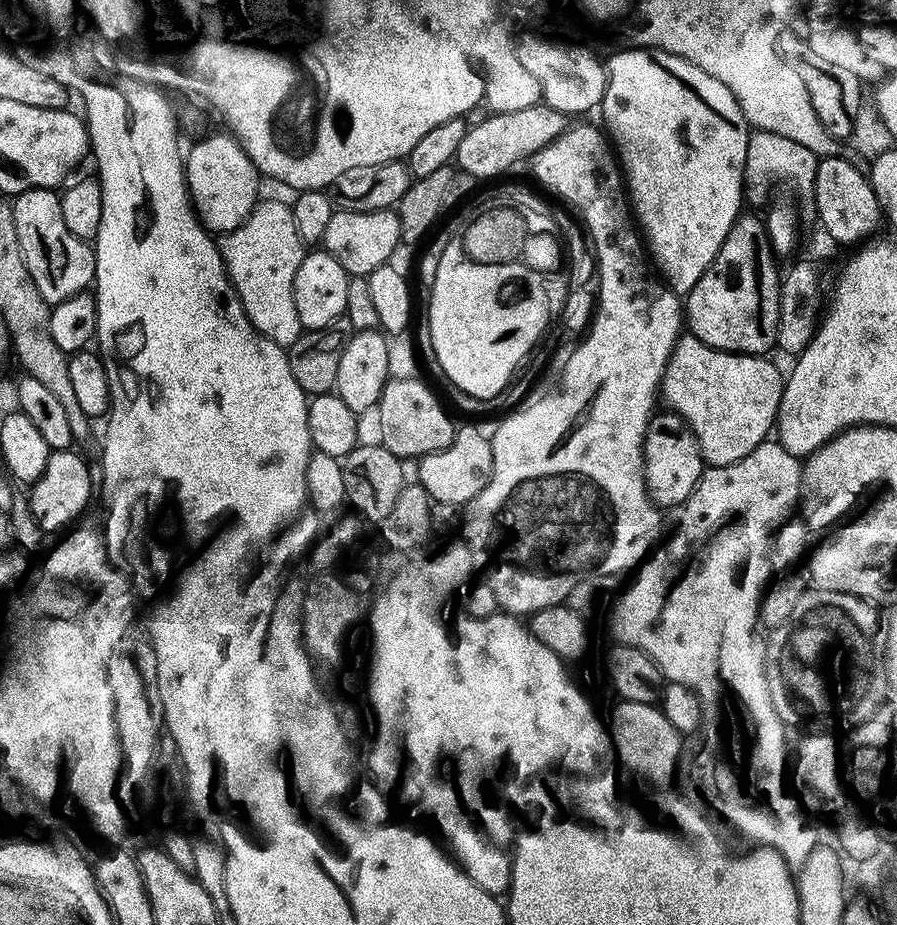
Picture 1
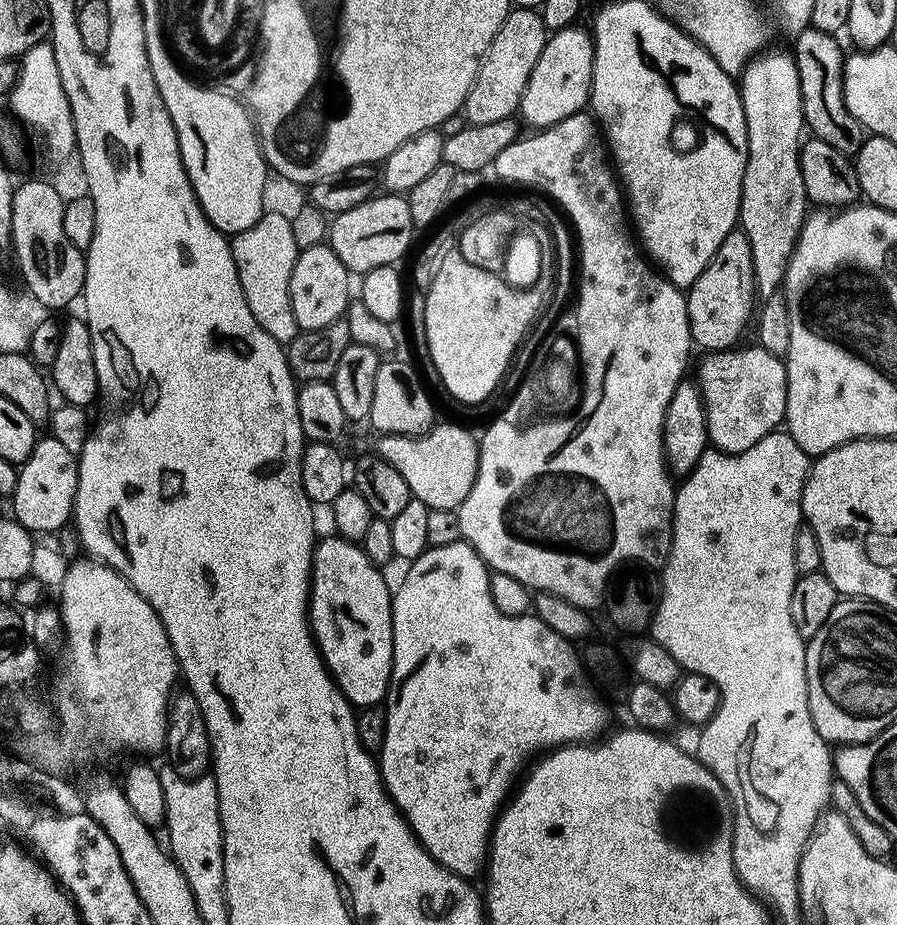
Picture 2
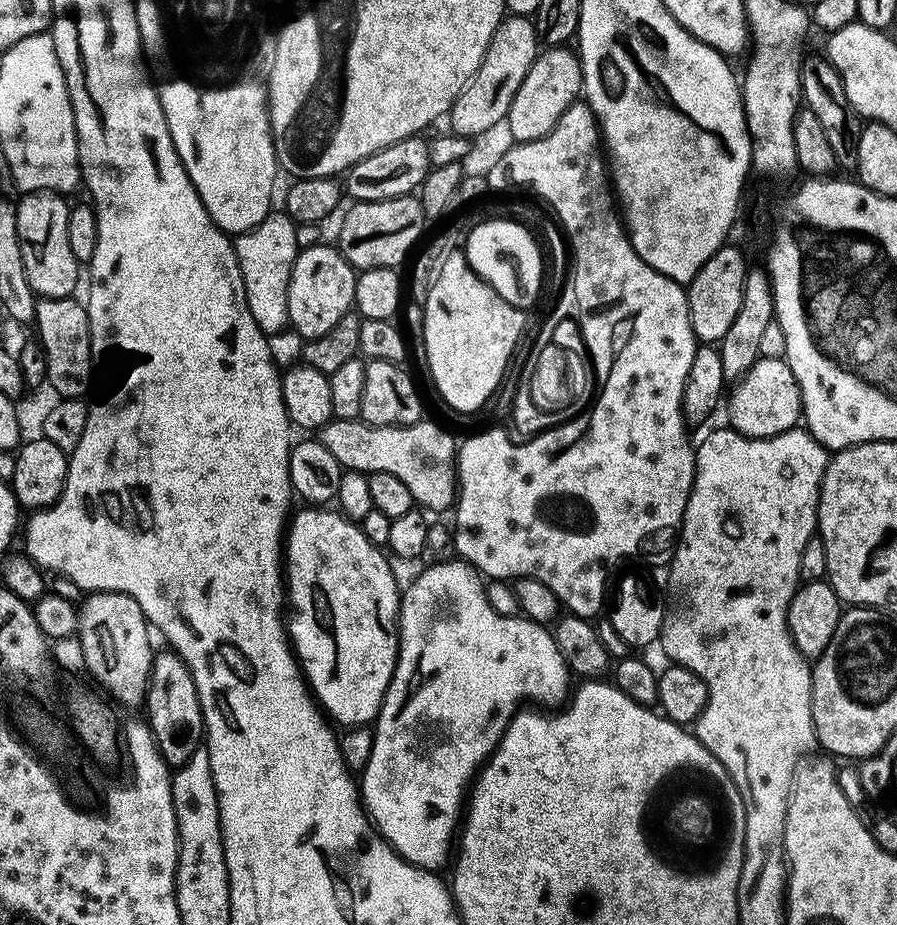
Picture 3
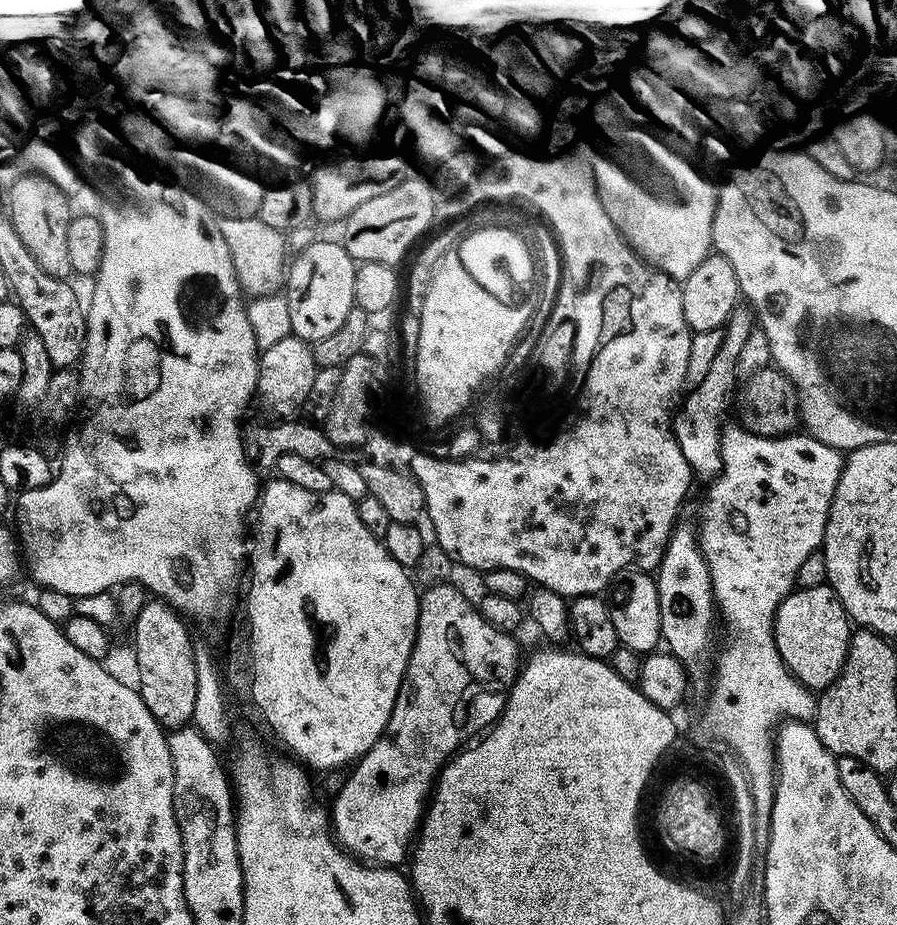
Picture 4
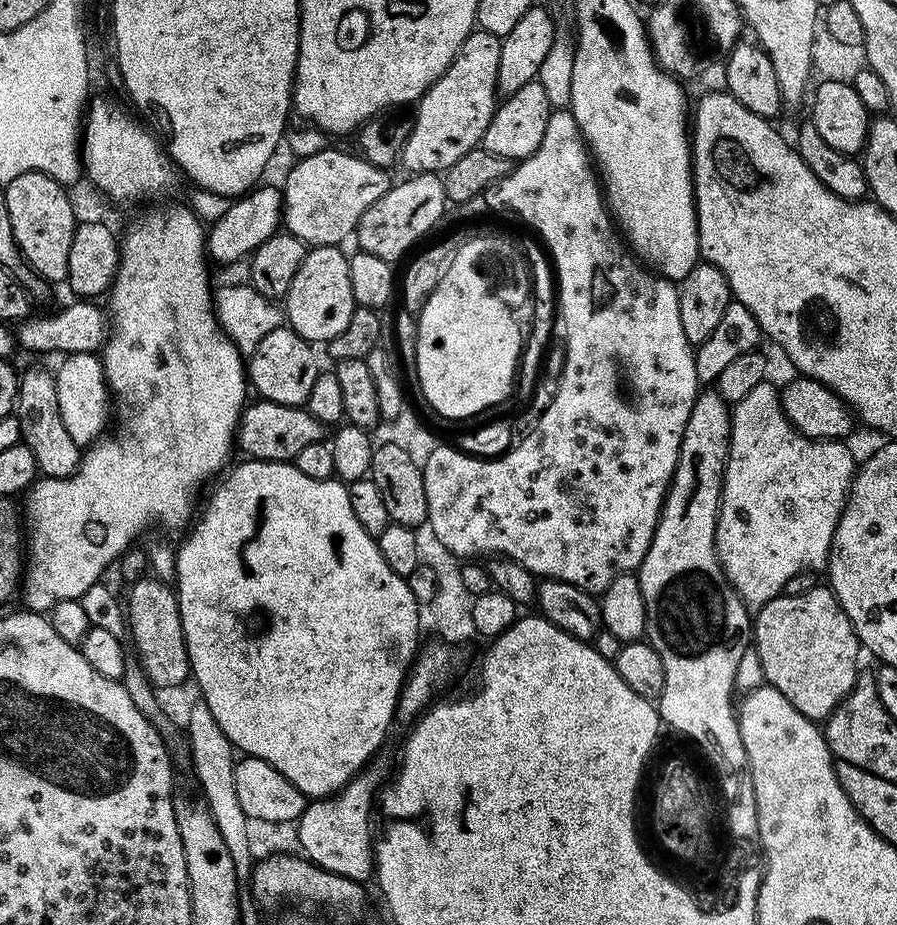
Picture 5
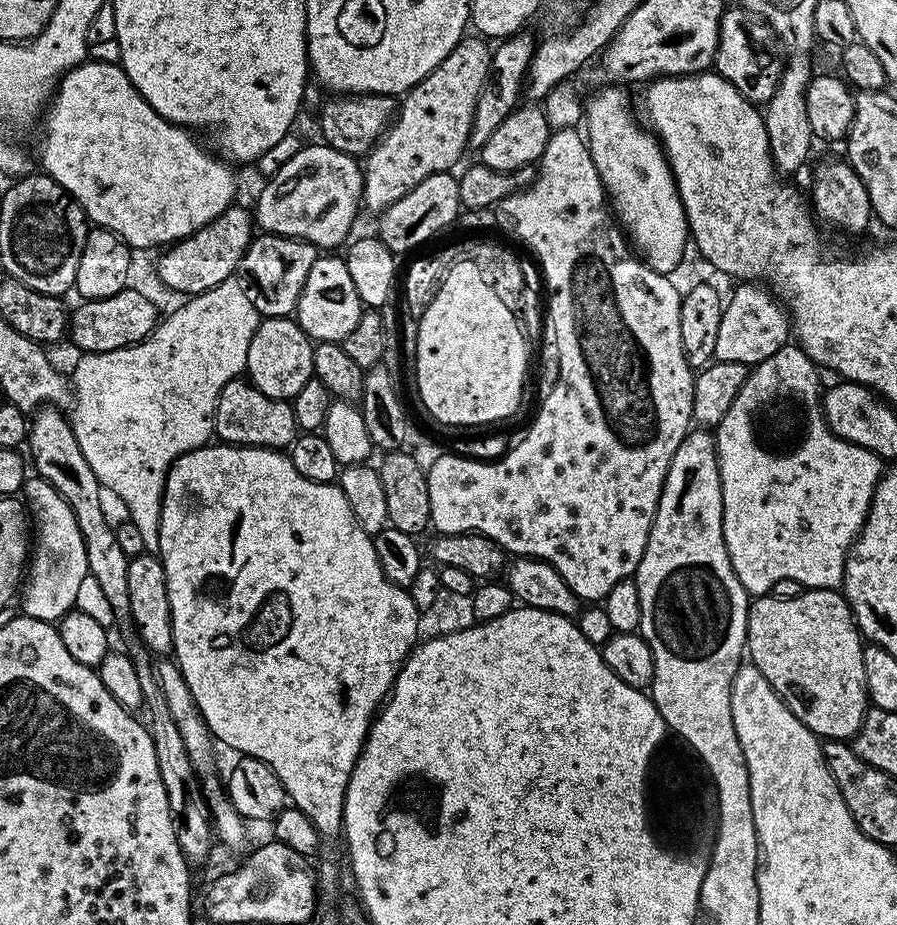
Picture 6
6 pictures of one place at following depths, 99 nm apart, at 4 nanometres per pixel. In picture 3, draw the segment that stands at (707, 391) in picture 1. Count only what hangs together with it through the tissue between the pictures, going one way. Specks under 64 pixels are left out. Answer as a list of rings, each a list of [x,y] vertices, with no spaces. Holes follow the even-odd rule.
[[[778,357],[756,360],[749,372],[735,381],[733,388],[736,389],[733,390],[732,397],[730,392],[726,400],[727,423],[736,432],[752,438],[777,436],[801,423],[800,391],[787,360]]]

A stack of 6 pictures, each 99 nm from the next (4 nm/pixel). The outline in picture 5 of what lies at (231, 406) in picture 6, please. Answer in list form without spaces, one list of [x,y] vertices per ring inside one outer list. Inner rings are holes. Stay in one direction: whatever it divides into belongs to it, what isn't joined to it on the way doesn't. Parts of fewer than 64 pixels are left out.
[[[263,398],[257,399],[257,404],[249,403],[244,411],[240,413],[240,423],[238,425],[238,448],[244,451],[245,457],[254,460],[279,460],[281,462],[295,461],[298,450],[302,446],[310,446],[314,442],[324,440],[326,434],[325,425],[309,414],[307,407],[294,404],[279,404],[273,400]]]

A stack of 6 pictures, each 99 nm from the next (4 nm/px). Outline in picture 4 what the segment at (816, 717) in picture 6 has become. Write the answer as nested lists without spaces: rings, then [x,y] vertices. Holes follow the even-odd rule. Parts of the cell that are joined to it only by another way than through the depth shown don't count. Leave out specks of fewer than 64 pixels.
[[[827,586],[800,588],[789,596],[780,612],[780,646],[792,667],[803,679],[820,682],[827,677],[840,655],[846,635],[846,613],[838,598]]]

